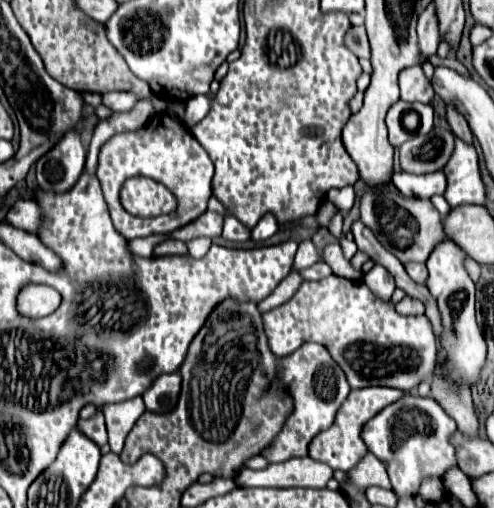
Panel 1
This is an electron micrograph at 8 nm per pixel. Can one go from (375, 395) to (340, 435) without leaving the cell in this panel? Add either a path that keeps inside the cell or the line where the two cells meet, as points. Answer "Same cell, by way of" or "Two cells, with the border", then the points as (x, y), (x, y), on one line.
Same cell, by way of (367, 398), (358, 421)

